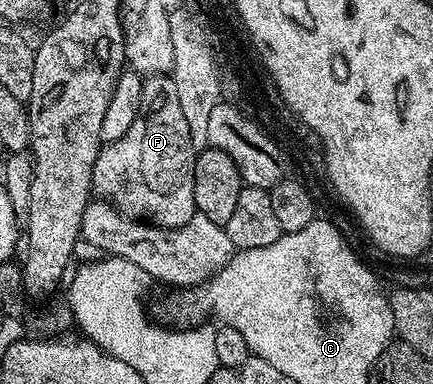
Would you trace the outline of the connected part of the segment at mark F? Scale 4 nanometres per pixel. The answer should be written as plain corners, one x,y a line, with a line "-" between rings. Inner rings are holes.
172,74
146,75
141,80
141,104
137,110
135,121
131,121
131,129
127,129
127,133
123,133
123,137
119,137
114,143
104,144
99,153
99,157
95,161
95,165
93,166
94,192
96,192
104,202
116,207
122,215
126,215
129,219
136,219
154,227
164,227
166,229
182,227
183,225
187,225
187,221
191,221
193,215
198,214
194,196
197,154
198,151
191,145
191,129
187,129
187,116
183,114
183,108
179,106
179,89
175,89
175,81
173,80

